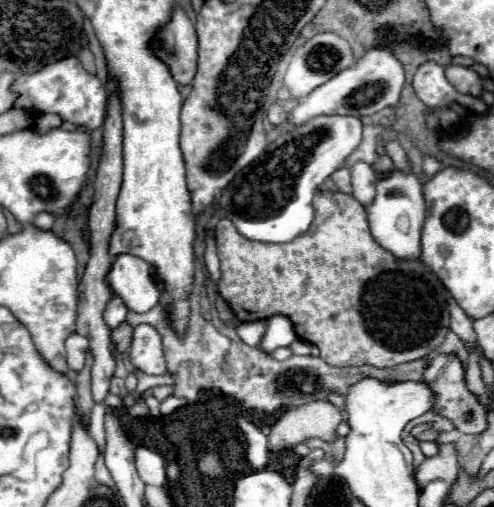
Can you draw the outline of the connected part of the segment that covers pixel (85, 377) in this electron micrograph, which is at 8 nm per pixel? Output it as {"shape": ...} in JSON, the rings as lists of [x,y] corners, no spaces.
{"shape":[[[87,353],[87,361],[85,367],[79,371],[77,375],[77,407],[79,407],[79,415],[81,421],[87,425],[89,421],[89,413],[91,407],[95,405],[93,397],[91,397],[91,365],[93,365],[93,355]]]}

